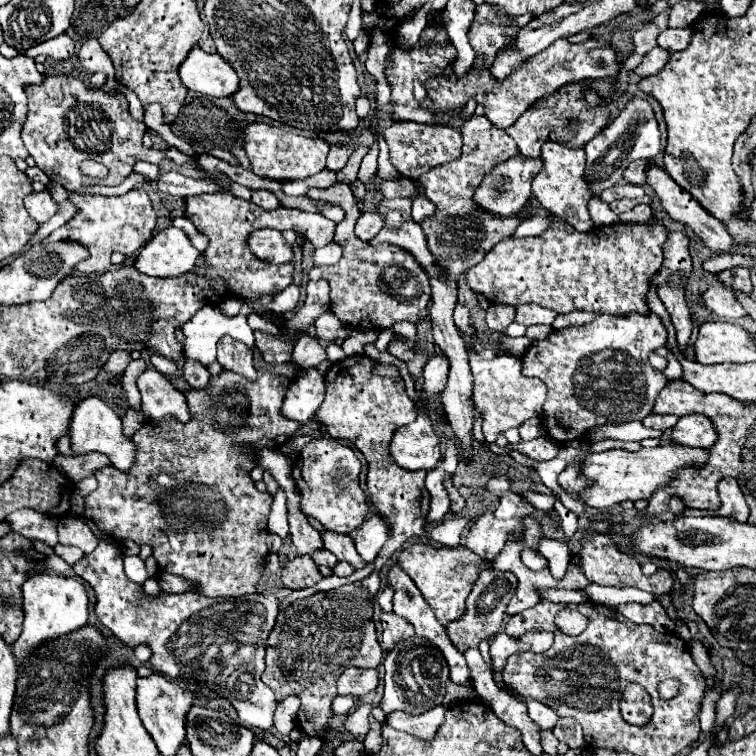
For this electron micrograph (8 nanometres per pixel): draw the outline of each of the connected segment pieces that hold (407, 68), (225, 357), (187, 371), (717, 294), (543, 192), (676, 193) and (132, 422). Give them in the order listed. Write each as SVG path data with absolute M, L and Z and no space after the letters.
M392 46L392 56L390 56L390 64L386 68L388 74L388 84L392 86L392 104L394 104L394 118L398 120L416 120L416 122L424 122L424 124L434 124L438 122L438 116L430 110L420 108L420 104L414 100L412 94L412 82L414 78L420 80L422 84L430 78L430 76L438 76L444 72L444 68L456 58L454 46L446 46L446 48L438 48L438 46L414 46L412 50L404 52L400 46Z
M222 336L220 344L218 344L216 360L228 370L234 370L248 380L256 380L256 368L252 362L252 348L248 348L244 342L238 342L230 336Z
M184 360L182 366L182 376L184 380L192 386L192 388L206 388L208 380L210 380L210 372L204 368L204 364L200 364L198 360Z
M722 284L710 286L710 288L704 292L702 300L706 302L706 306L708 306L714 314L718 314L718 316L722 316L722 318L726 318L726 320L734 320L734 318L746 316L746 310L744 310L744 308L740 306L740 302L736 300L736 294L734 294L730 288L722 286Z
M546 142L542 148L542 160L544 168L538 172L538 176L532 182L532 194L536 200L554 216L562 218L576 230L592 230L592 220L588 214L588 202L592 198L592 192L588 192L588 184L584 184L584 166L586 156L584 150L568 150L562 144Z
M648 166L648 184L652 186L652 190L656 192L656 196L660 198L664 210L670 214L672 220L678 220L682 224L686 224L688 228L692 228L692 232L716 254L730 254L732 252L732 236L724 230L724 226L714 218L710 216L708 212L704 212L704 208L700 208L700 204L684 190L680 188L664 170L660 170L658 166Z
M128 408L122 417L124 434L132 436L143 426L144 422L145 417L141 410L136 411L132 408Z

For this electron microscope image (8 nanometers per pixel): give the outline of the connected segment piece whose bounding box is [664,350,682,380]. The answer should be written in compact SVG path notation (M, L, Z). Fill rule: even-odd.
M668 350L668 354L670 354L670 364L668 364L668 368L664 370L664 374L668 376L668 380L678 380L678 378L682 376L682 366L680 366L678 358L672 354L672 350Z

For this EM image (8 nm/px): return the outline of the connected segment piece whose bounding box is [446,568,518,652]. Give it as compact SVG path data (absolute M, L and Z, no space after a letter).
M488 568L488 570L484 570L480 574L480 578L476 580L476 584L474 584L474 588L472 588L468 600L466 600L464 618L446 626L452 644L460 652L464 652L466 648L474 648L482 640L490 640L494 634L498 634L498 630L502 628L504 616L506 616L504 610L506 610L510 598L514 596L514 592L516 592L516 584L518 584L518 580L516 580L516 576L512 572L500 572L500 570Z

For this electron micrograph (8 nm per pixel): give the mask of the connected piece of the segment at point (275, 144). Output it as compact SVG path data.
M254 122L246 128L244 138L244 150L252 162L252 172L270 180L288 182L312 176L326 168L326 156L328 156L328 144L318 138L304 138L288 132L286 128L268 126L262 122Z

